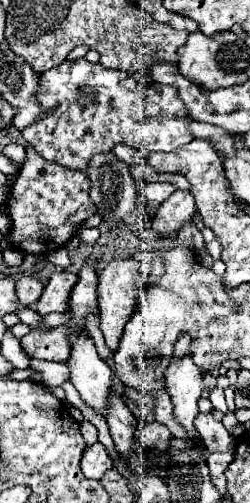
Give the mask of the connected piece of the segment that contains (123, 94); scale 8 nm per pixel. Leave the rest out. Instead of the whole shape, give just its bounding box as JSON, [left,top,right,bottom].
[21,59,193,171]

